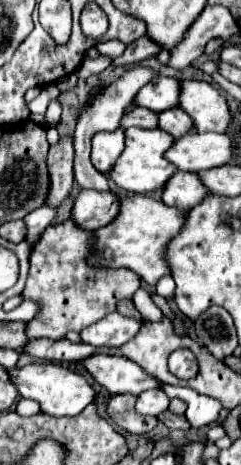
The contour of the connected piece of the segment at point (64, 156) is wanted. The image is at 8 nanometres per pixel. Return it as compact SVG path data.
M61 138L59 144L51 146L47 156L47 166L51 174L51 192L47 198L49 206L59 206L73 188L73 158L75 150L69 138Z

